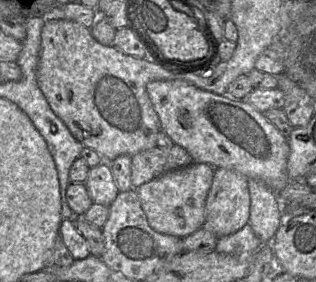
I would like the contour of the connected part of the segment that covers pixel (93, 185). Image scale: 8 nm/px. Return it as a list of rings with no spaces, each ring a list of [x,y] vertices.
[[[108,162],[90,168],[84,184],[93,203],[110,206],[119,193]]]

